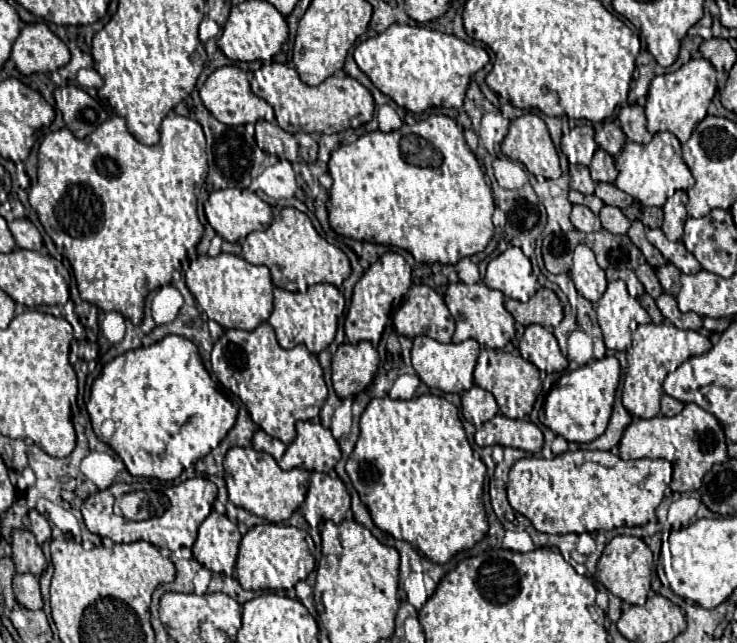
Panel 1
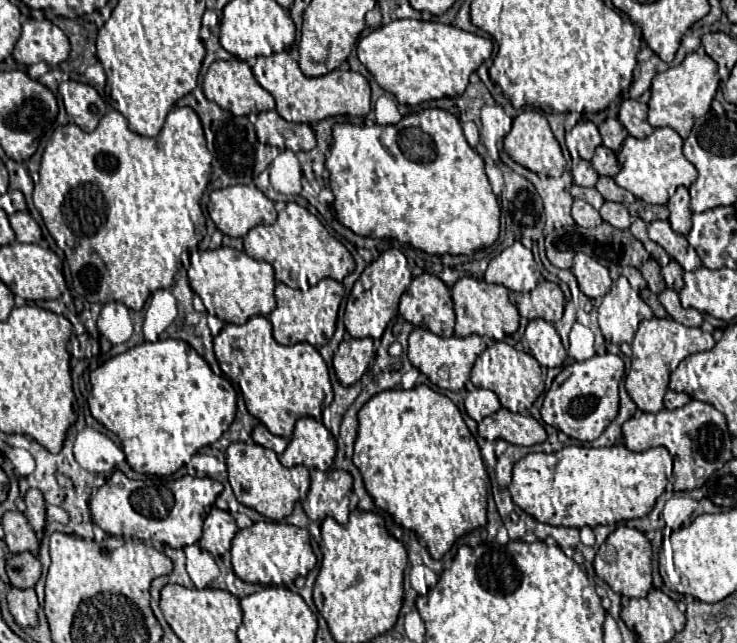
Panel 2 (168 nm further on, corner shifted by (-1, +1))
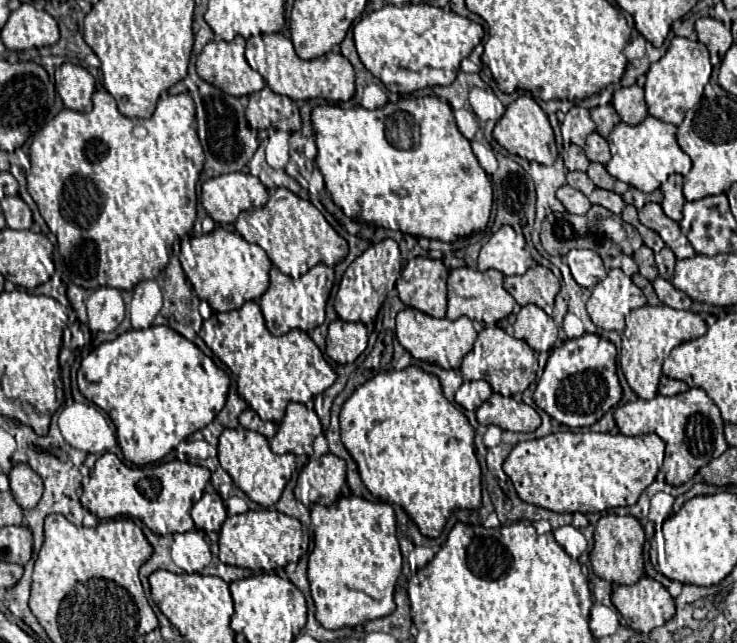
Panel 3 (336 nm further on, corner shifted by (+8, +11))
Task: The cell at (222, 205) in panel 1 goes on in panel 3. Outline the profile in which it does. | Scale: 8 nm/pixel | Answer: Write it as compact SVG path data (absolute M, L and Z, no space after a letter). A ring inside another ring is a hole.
M244 172L210 178L202 184L202 206L218 224L236 222L238 214L248 208L260 208L268 200L262 182Z

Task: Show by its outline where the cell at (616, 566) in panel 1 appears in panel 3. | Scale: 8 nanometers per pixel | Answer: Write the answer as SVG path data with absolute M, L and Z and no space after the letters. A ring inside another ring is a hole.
M604 514L594 528L594 548L590 552L590 562L596 576L604 578L610 584L636 584L644 574L642 546L644 528L634 516Z

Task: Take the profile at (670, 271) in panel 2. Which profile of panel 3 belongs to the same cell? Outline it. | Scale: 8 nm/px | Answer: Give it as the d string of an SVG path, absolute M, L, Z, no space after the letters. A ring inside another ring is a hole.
M662 248L662 252L656 254L656 266L658 266L658 272L660 272L662 278L672 280L674 264L676 264L676 256L674 256L674 252L670 248Z

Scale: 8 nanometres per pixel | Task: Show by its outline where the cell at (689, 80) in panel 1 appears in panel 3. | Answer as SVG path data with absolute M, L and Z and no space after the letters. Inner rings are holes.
M676 36L670 42L668 52L654 64L650 64L650 70L646 74L646 106L648 114L668 122L668 124L680 124L684 120L686 110L696 106L704 94L704 86L710 80L712 64L708 58L708 50L702 42L690 40L690 38L680 38Z

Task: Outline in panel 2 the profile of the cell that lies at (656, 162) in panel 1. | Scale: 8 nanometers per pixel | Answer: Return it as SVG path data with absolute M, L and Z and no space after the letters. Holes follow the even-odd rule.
M655 128L655 132L643 140L627 136L617 153L621 169L615 182L647 204L665 204L677 186L689 188L697 180L697 168L683 156L681 146L683 140L673 128Z

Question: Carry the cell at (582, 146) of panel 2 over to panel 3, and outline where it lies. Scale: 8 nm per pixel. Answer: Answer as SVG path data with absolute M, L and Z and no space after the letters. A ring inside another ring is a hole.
M574 106L570 108L570 112L564 116L562 122L562 136L566 144L576 144L576 146L584 146L586 136L592 134L596 130L596 124L590 118L590 112L586 108Z

